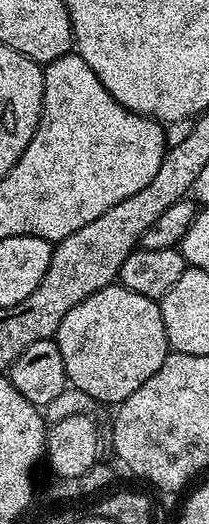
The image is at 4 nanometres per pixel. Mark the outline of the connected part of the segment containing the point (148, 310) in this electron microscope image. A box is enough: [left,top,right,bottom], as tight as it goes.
[55,284,170,404]

